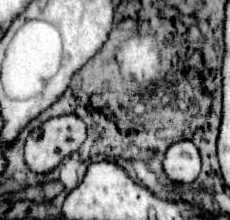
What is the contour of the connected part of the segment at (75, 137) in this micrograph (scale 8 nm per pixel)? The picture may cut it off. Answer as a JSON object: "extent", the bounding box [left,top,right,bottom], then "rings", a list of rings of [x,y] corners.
{"extent":[24,114,86,172],"rings":[[[76,114],[56,116],[30,132],[24,154],[32,172],[50,172],[62,158],[76,152],[86,138],[86,124]]]}

